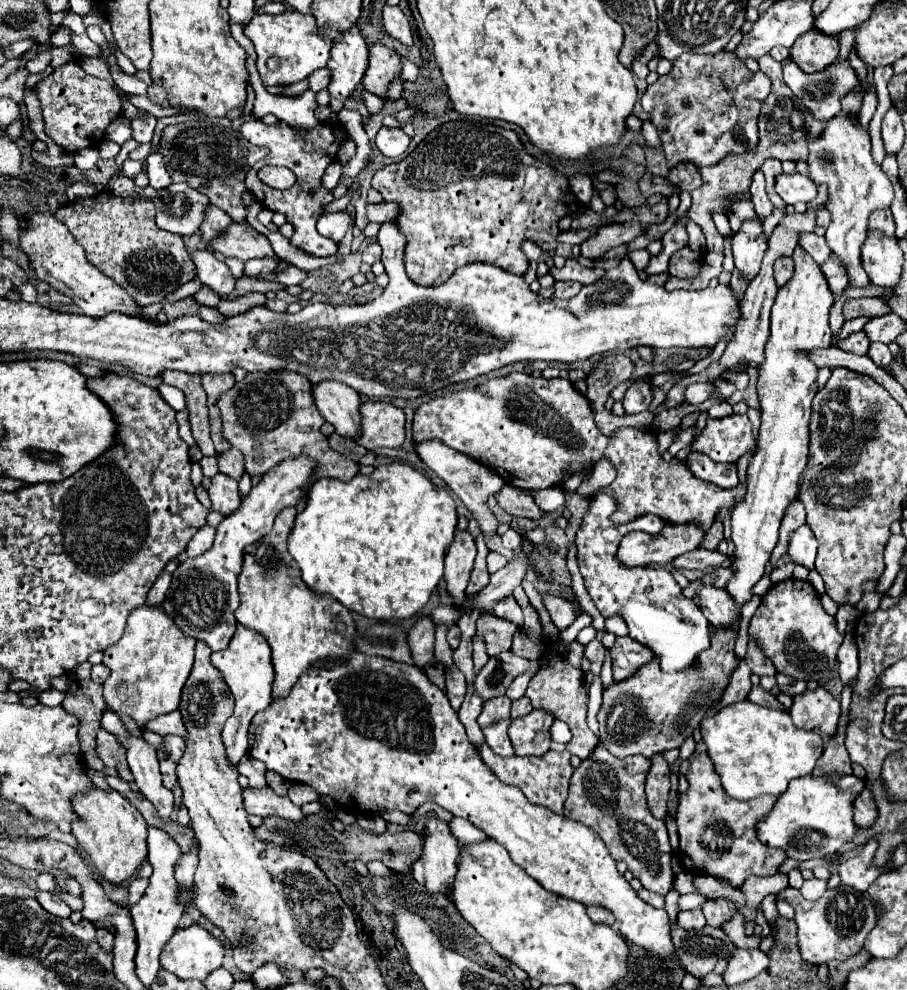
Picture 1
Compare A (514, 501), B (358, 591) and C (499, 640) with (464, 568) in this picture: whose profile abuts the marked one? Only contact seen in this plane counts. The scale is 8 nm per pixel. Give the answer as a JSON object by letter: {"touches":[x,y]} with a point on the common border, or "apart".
{"A":"apart","B":{"touches":[447,552]},"C":"apart"}

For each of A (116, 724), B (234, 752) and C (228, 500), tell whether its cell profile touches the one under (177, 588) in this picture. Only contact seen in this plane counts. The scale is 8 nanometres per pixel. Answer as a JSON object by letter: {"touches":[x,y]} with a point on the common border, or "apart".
{"A":"apart","B":{"touches":[228,641]},"C":{"touches":[235,510]}}

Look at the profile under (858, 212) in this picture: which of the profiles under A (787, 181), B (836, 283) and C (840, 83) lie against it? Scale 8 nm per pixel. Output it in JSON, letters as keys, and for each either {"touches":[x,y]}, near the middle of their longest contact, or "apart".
{"A":{"touches":[812,180]},"B":{"touches":[842,266]},"C":{"touches":[841,102]}}

